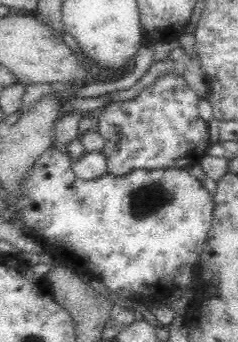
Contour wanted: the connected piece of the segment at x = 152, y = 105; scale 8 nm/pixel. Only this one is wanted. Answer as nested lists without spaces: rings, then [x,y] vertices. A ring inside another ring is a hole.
[[[163,75],[131,101],[109,102],[99,111],[97,132],[105,139],[103,154],[108,161],[108,173],[125,175],[136,169],[192,168],[210,147],[208,123],[200,119],[200,98],[181,75]]]

